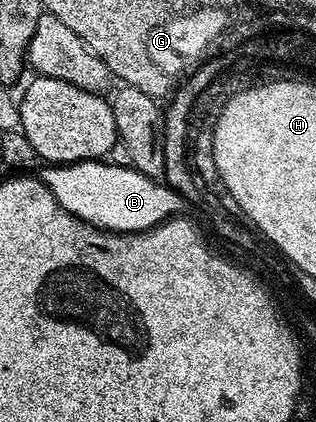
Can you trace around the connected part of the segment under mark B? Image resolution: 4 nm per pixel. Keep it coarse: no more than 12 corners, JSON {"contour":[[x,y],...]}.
{"contour":[[107,161],[45,166],[67,212],[142,231],[188,205],[168,184]]}

